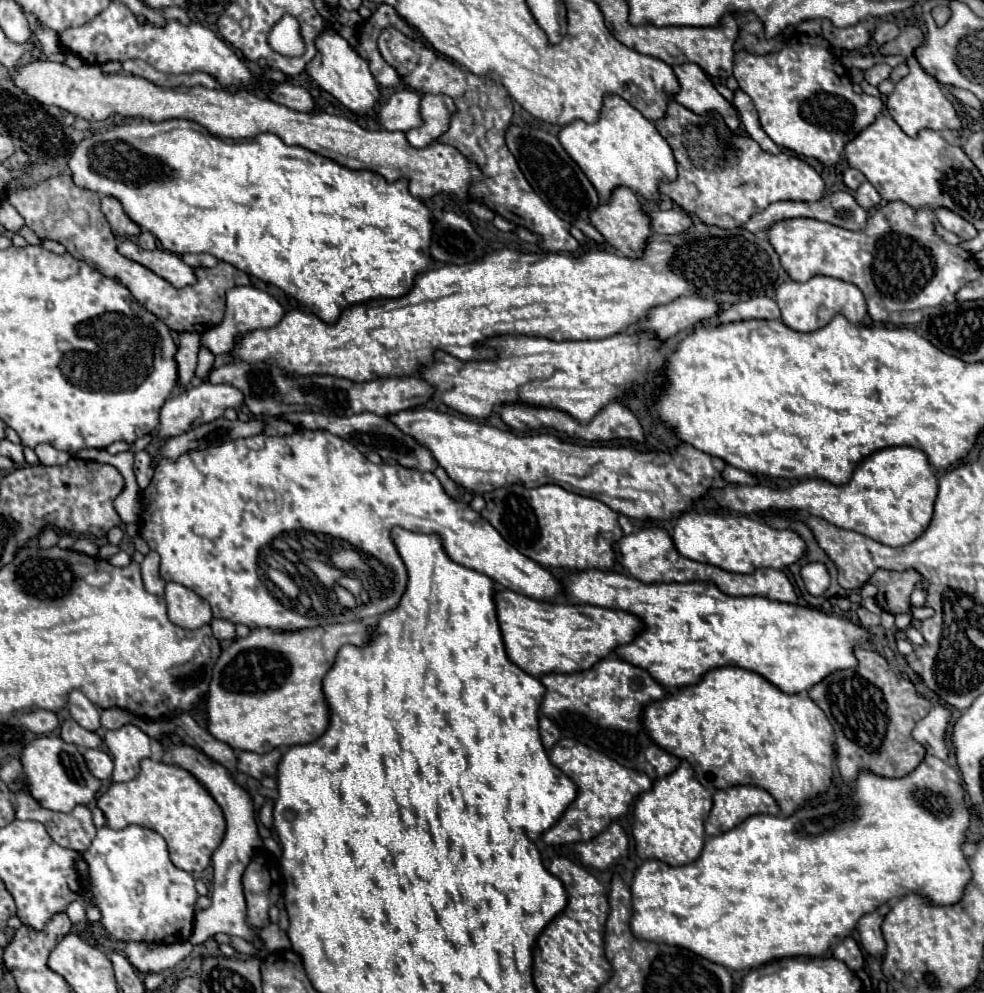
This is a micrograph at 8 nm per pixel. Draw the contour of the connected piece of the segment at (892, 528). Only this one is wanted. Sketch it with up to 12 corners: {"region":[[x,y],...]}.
{"region":[[913,447],[869,455],[847,485],[733,485],[697,509],[799,509],[889,547],[933,517]]}

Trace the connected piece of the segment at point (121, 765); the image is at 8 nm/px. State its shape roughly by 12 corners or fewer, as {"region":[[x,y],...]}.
{"region":[[133,723],[105,733],[115,763],[111,783],[131,781],[151,755]]}

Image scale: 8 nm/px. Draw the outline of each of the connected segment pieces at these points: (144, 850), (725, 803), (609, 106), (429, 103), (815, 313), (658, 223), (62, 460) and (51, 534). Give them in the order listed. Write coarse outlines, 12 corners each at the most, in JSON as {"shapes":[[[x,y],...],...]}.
{"shapes":[[[101,827],[89,863],[111,937],[183,943],[197,879],[159,833]],[[737,785],[715,791],[705,822],[707,836],[751,815],[779,815],[761,787]],[[619,95],[559,141],[601,201],[677,179],[669,143]],[[447,95],[421,97],[421,127],[407,131],[427,147],[449,127],[455,105]],[[815,275],[777,287],[781,321],[817,331],[845,315],[861,323],[863,293],[853,283]],[[679,209],[651,211],[655,233],[679,235],[693,219]],[[47,443],[35,453],[43,465],[65,465],[69,453],[57,451]],[[43,529],[39,535],[39,547],[49,549],[59,541],[53,529]]]}

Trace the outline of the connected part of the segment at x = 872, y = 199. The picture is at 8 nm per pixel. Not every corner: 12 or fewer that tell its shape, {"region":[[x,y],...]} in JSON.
{"region":[[865,181],[855,199],[863,209],[879,205],[879,191]]}

